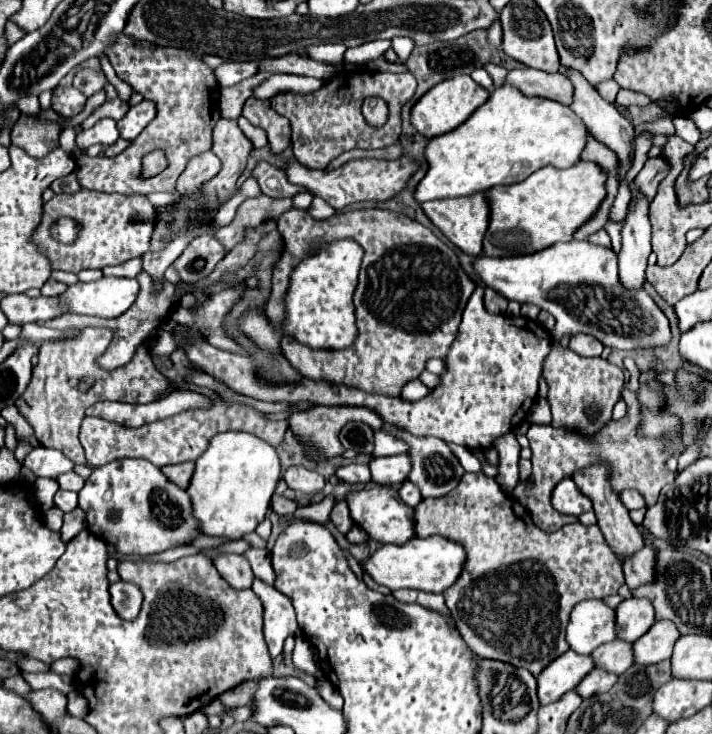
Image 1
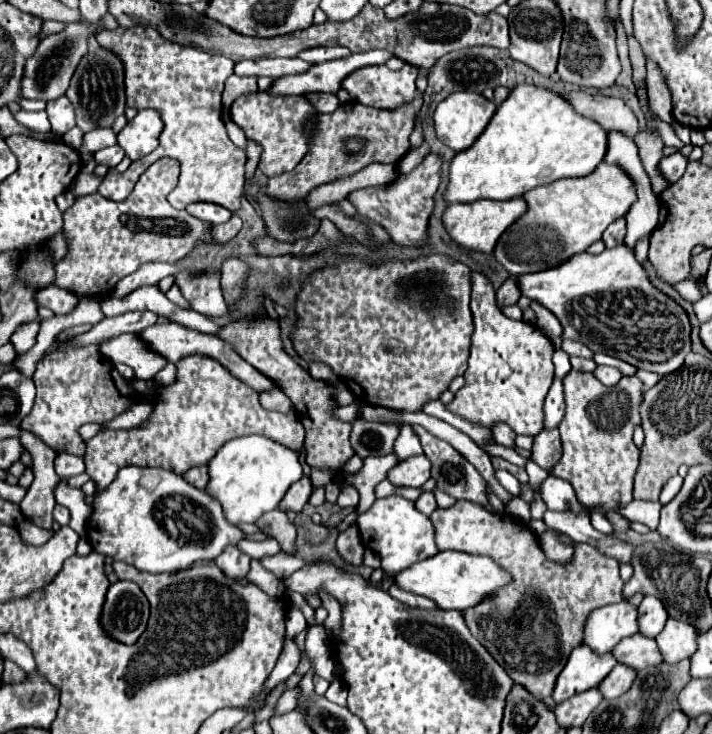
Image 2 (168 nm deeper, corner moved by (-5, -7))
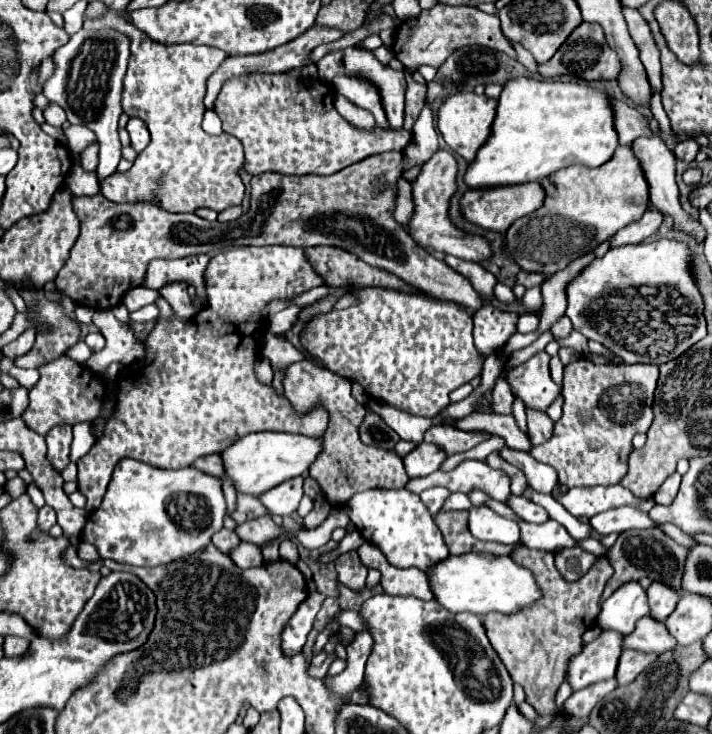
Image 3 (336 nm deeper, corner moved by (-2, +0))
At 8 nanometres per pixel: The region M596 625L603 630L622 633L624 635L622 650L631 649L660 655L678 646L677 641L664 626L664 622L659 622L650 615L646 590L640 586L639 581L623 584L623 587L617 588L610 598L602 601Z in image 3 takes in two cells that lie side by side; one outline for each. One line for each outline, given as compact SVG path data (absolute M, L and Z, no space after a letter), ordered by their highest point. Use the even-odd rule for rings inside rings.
M632 581L623 584L610 598L602 601L596 625L603 630L626 635L631 634L636 622L647 615L650 615L650 608L646 590L640 586L639 581Z
M651 615L643 616L631 632L624 635L622 650L637 650L643 653L663 654L678 646L664 622L653 619Z

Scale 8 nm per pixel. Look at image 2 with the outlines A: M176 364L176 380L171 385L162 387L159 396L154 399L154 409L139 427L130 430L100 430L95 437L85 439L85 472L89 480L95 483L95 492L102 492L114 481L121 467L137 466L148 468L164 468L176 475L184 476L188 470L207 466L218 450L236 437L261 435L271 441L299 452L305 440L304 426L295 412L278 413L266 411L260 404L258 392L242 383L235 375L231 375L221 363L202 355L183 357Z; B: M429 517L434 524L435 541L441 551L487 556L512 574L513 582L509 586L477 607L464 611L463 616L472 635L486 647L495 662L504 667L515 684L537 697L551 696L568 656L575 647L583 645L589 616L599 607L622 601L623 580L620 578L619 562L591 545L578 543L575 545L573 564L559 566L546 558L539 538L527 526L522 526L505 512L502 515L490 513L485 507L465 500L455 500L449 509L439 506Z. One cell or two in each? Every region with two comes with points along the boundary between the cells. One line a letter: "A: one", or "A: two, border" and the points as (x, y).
A: one
B: one

